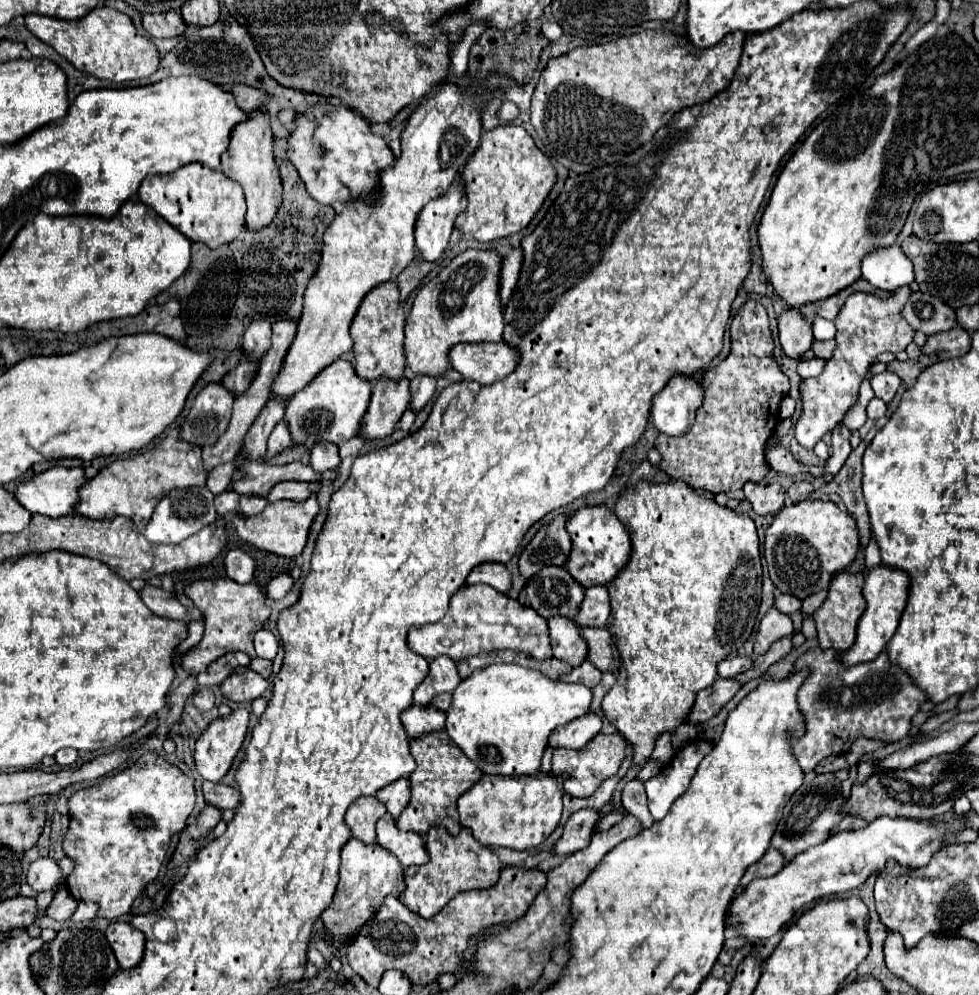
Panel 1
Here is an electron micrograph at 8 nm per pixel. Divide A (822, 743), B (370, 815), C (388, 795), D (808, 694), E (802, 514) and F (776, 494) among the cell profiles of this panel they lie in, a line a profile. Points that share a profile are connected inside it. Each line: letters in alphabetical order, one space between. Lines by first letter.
A D
B
C
E
F

